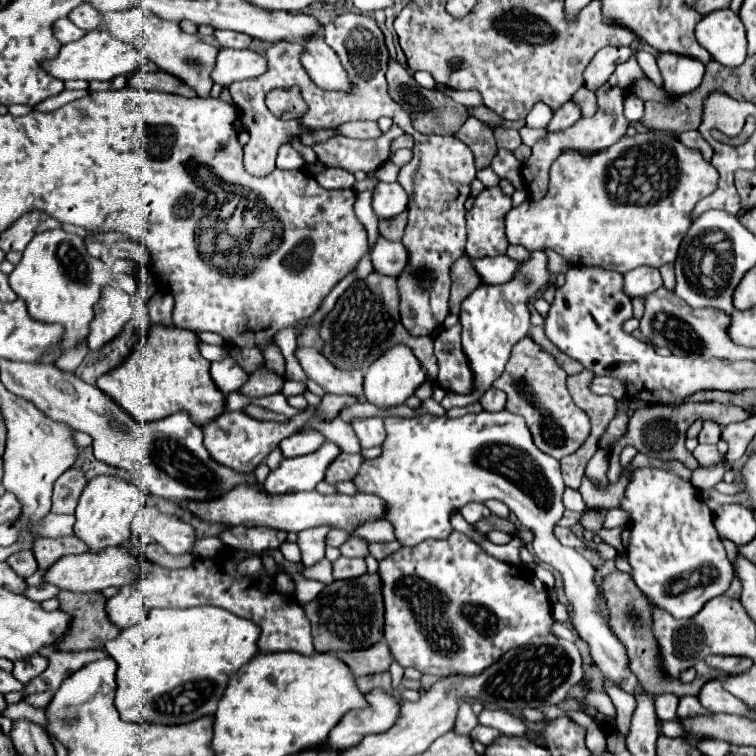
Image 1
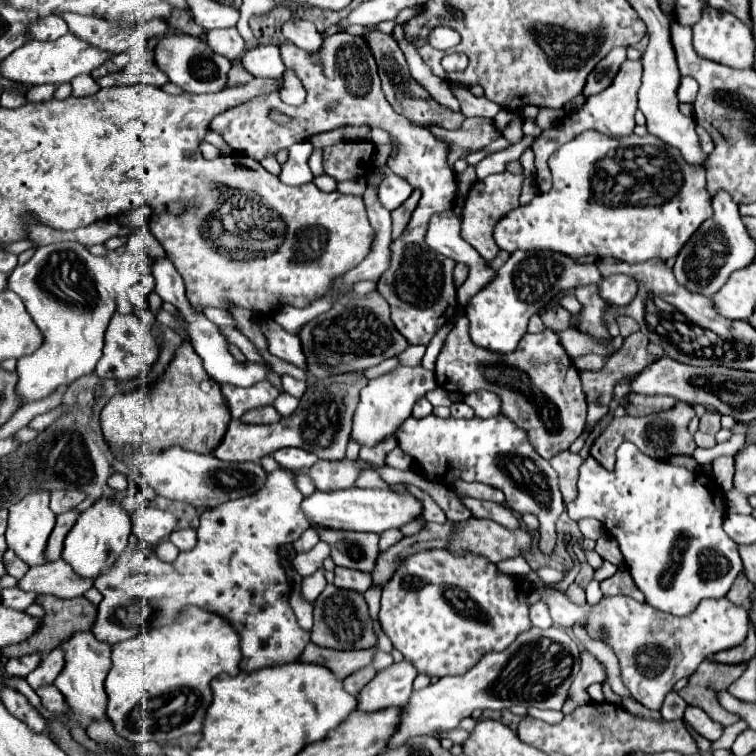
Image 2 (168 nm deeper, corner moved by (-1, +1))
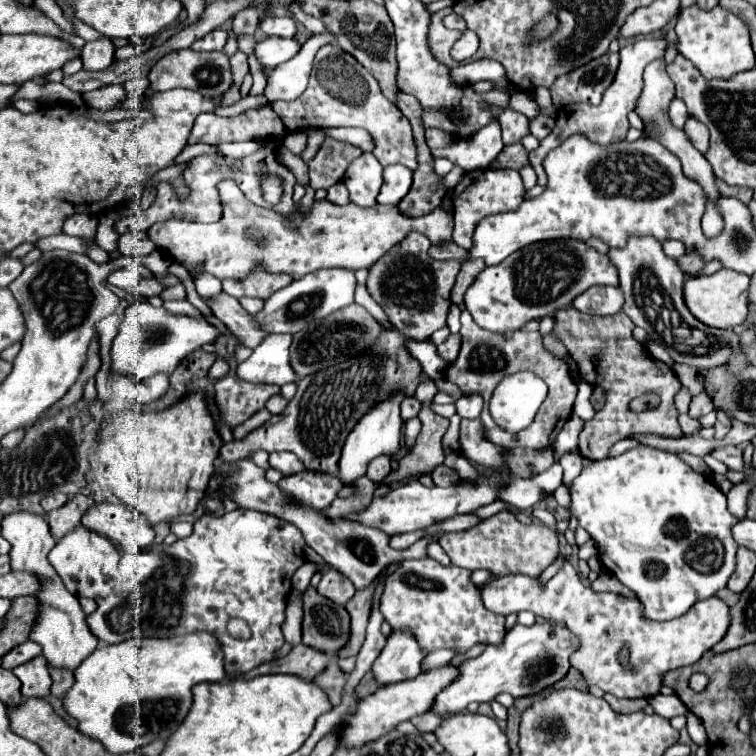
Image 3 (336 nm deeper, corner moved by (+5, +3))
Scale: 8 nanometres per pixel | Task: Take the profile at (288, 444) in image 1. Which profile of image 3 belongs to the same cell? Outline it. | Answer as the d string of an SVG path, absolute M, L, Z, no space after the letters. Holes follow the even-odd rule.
M272 453L270 455L270 467L288 475L288 473L296 473L296 471L304 469L304 463L294 453Z

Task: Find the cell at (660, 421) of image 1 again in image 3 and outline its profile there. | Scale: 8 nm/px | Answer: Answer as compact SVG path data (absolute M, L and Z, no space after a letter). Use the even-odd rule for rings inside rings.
M566 307L556 311L556 337L562 339L568 353L578 363L578 371L582 379L586 379L590 385L600 385L606 389L606 405L596 413L594 419L590 419L582 433L580 433L580 455L586 459L606 459L610 455L610 449L616 441L636 435L636 433L656 433L662 437L682 437L682 429L678 425L678 411L674 405L674 397L680 391L680 383L676 381L676 375L672 369L650 357L642 343L634 341L632 337L634 323L624 315L586 315L580 313L574 307ZM648 391L658 393L660 407L644 413L634 413L628 409L628 403L644 395Z

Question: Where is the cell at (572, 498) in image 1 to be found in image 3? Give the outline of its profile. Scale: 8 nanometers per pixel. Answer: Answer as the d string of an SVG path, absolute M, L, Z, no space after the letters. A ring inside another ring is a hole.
M642 445L618 457L590 461L572 481L570 497L570 517L576 517L578 525L592 535L602 565L638 595L648 619L668 621L684 615L694 603L726 587L736 567L738 545L730 533L736 517L728 513L724 493L674 453Z

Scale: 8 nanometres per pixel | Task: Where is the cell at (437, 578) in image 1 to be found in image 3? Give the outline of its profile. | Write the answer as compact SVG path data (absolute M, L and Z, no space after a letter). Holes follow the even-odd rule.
M432 557L408 559L400 563L400 569L386 579L384 593L380 597L380 613L384 621L392 627L392 631L410 631L418 645L430 653L434 649L452 649L456 655L466 655L474 645L496 645L500 647L506 635L506 617L488 611L482 603L480 589L470 581L472 571L456 567L456 565L440 565Z

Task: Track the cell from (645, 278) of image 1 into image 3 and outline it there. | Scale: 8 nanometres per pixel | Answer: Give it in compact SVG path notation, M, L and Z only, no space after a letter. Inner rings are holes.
M594 285L588 287L584 293L572 301L572 307L576 307L582 313L590 315L614 315L624 305L624 293L620 287L612 285Z

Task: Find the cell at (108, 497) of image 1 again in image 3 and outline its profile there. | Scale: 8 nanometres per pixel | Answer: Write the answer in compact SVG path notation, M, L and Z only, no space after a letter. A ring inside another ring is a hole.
M84 525L66 533L56 543L56 547L50 551L48 559L50 559L52 567L56 569L56 573L60 575L60 579L64 581L66 589L76 597L92 597L92 599L104 597L120 581L120 575L118 575L120 553L118 553L116 545L108 537L104 537L92 529L86 529Z

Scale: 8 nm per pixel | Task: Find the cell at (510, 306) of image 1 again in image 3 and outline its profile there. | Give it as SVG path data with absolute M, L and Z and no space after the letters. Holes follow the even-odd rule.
M540 241L536 245L528 245L512 253L512 257L506 257L500 265L486 267L476 277L476 281L468 287L464 305L474 317L476 325L494 333L512 333L524 327L524 323L528 323L530 319L552 315L556 309L570 305L576 295L580 295L584 289L592 285L618 285L616 269L612 267L606 255L596 253L594 249L586 247L586 243L580 243L580 241Z

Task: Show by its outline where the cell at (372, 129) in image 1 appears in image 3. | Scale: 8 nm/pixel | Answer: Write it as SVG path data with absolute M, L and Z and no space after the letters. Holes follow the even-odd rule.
M320 129L308 133L308 147L306 147L306 151L302 153L302 159L304 159L304 161L310 161L310 159L318 153L324 137L326 137L326 135L324 135L324 131L320 131Z

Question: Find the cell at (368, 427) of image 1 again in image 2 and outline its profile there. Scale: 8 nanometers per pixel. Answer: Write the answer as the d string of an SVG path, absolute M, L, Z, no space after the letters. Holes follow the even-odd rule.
M388 437L388 439L384 439L382 443L378 443L376 447L362 447L362 449L360 449L360 457L362 457L364 461L368 461L368 465L372 465L374 469L384 467L384 465L386 465L386 455L388 455L396 445L398 445L396 439L394 439L394 437Z

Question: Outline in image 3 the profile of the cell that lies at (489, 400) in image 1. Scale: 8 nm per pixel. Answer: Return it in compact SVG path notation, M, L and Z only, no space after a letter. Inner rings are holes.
M478 393L462 395L462 397L456 401L456 409L458 409L458 415L460 415L460 417L476 419L476 417L480 417L480 413L482 413L482 397L480 397Z

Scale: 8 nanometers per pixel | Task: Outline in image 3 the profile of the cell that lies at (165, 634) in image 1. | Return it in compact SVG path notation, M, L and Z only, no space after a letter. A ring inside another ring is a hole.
M194 631L194 633L186 633L186 635L178 635L178 637L170 637L170 639L128 639L128 641L122 641L118 645L100 645L96 647L82 663L80 667L76 669L74 673L74 685L72 689L66 693L64 697L64 707L66 711L78 719L78 729L92 737L92 739L98 739L110 753L130 753L130 751L136 751L138 747L144 747L156 739L168 739L176 727L184 721L184 717L188 715L190 707L192 707L192 687L196 683L202 683L202 681L224 681L226 679L226 673L224 673L224 653L220 651L220 643L216 637L212 637L212 633L206 633L206 631Z

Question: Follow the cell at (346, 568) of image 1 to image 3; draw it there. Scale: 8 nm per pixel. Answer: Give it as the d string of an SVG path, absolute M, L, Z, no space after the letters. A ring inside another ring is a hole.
M328 569L322 575L322 581L318 583L318 591L330 601L338 601L340 605L346 605L346 601L356 593L356 587L336 569Z

